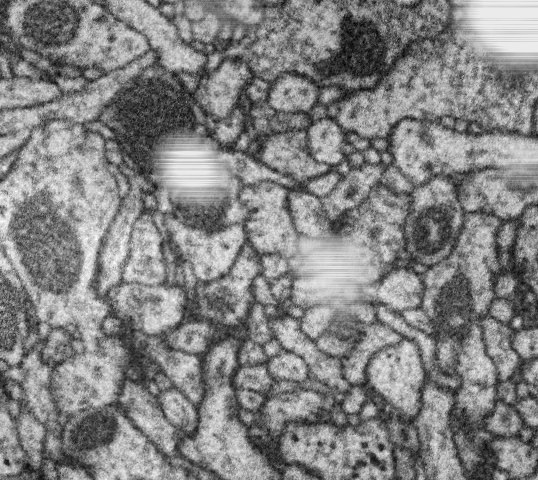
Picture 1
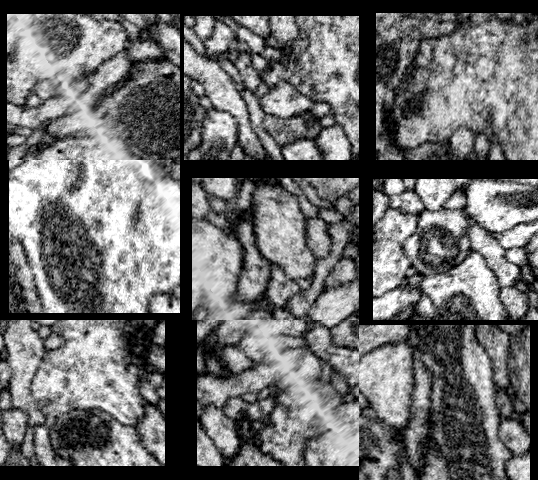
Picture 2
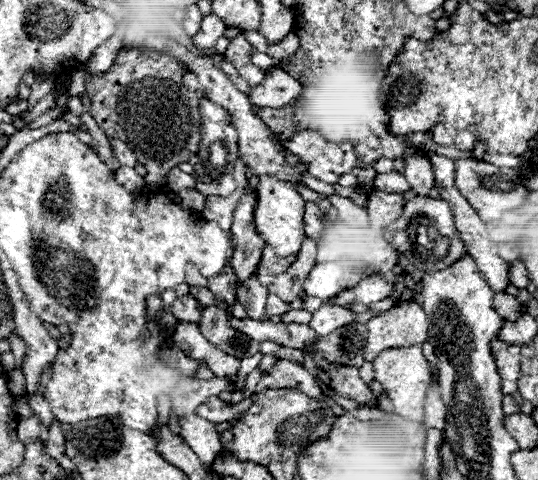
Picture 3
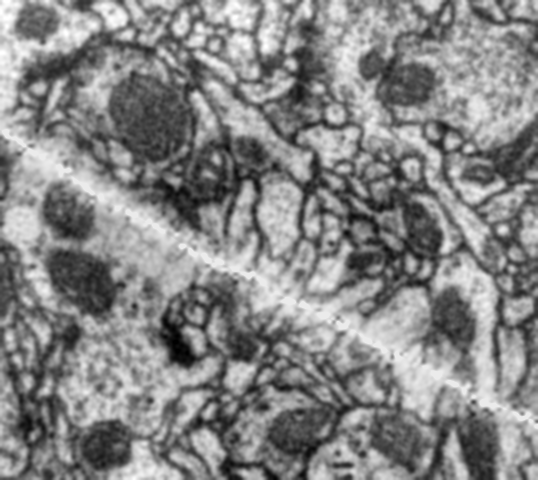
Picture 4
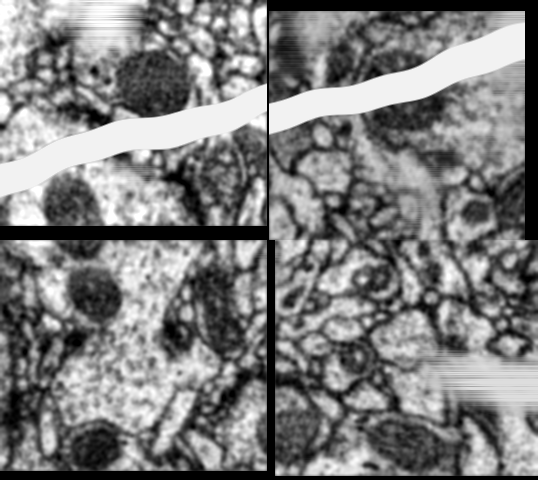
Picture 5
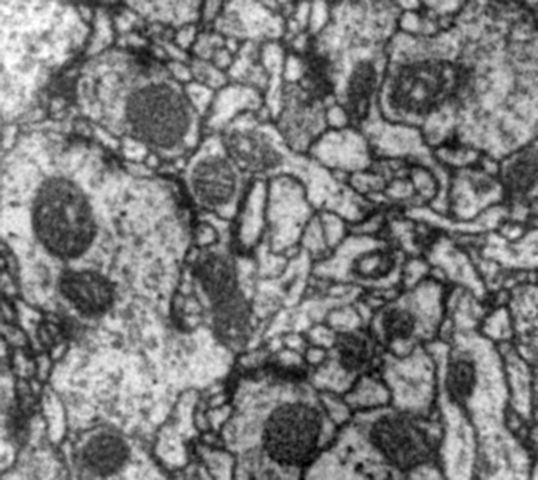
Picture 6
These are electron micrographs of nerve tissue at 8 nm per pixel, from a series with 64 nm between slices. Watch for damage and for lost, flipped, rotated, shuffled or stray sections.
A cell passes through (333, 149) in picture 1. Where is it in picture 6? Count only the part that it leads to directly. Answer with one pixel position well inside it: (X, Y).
(337, 117)

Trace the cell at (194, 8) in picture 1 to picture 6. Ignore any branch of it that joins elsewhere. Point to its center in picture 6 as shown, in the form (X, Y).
(185, 38)

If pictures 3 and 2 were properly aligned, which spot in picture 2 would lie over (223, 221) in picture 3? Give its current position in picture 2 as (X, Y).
(224, 227)

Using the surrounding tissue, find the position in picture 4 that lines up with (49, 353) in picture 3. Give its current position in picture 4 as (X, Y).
(56, 350)

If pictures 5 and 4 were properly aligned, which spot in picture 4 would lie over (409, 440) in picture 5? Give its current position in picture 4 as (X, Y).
(402, 437)

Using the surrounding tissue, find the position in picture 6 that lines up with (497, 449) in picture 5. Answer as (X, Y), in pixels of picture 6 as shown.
(470, 445)

